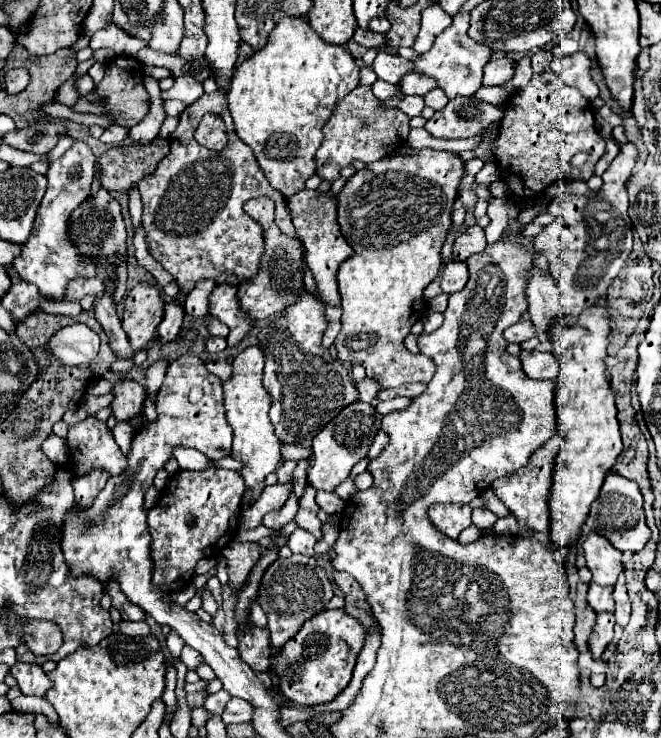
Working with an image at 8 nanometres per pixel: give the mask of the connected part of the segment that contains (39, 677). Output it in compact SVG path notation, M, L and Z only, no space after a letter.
M19 664L11 666L11 674L17 678L19 688L25 696L45 696L47 690L53 686L47 674L37 664Z

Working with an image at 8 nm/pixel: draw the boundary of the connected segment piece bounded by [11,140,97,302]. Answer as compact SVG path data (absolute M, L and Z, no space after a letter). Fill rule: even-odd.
M77 140L71 150L67 150L59 160L55 160L49 166L47 172L47 192L37 208L37 216L33 222L33 232L29 240L21 246L21 254L11 262L13 270L25 280L39 288L41 296L47 300L63 300L67 292L67 284L75 278L91 278L97 276L97 266L87 260L87 256L81 256L79 248L69 240L69 218L71 212L81 206L87 196L91 182L95 178L95 162L91 148Z

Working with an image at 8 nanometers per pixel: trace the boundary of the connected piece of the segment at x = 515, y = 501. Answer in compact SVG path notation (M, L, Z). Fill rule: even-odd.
M561 434L551 436L541 448L533 452L527 466L515 470L509 476L497 478L491 484L497 498L509 508L509 512L533 532L549 532L549 488L553 482L553 464L555 464L557 452L561 450L561 440L563 440Z

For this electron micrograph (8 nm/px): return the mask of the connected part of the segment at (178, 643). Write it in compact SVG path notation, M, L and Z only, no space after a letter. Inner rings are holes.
M171 630L166 638L166 644L172 655L180 655L185 642L174 630Z

